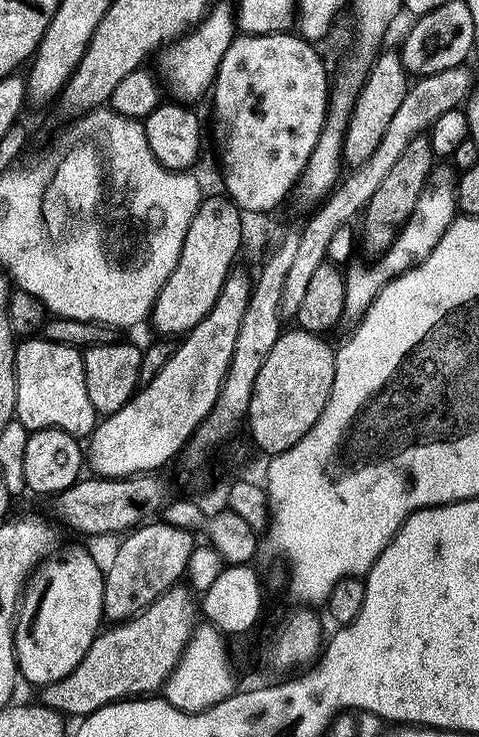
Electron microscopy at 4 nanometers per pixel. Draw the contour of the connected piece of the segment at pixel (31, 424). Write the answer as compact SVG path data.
M24 338L17 343L15 419L30 430L57 428L77 438L91 437L98 423L98 413L90 402L90 394L86 394L86 374L81 349L43 338Z

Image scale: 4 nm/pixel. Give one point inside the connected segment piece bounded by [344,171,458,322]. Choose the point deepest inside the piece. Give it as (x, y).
(436, 210)

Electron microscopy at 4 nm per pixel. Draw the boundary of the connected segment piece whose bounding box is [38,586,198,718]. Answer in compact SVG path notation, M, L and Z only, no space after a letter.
M177 586L166 590L131 620L121 620L97 632L82 662L78 662L66 678L39 689L39 703L64 718L83 718L117 700L159 693L198 627L196 616L198 618L198 600L191 587Z

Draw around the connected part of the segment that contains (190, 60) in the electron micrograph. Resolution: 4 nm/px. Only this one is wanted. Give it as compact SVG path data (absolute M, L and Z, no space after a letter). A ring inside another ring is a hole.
M217 3L205 15L204 19L190 32L185 32L178 40L173 40L159 53L159 79L173 101L192 102L209 95L210 89L216 82L216 72L220 69L222 58L230 46L232 37L237 35L238 25L234 19L231 7ZM164 52L164 53L163 53Z

